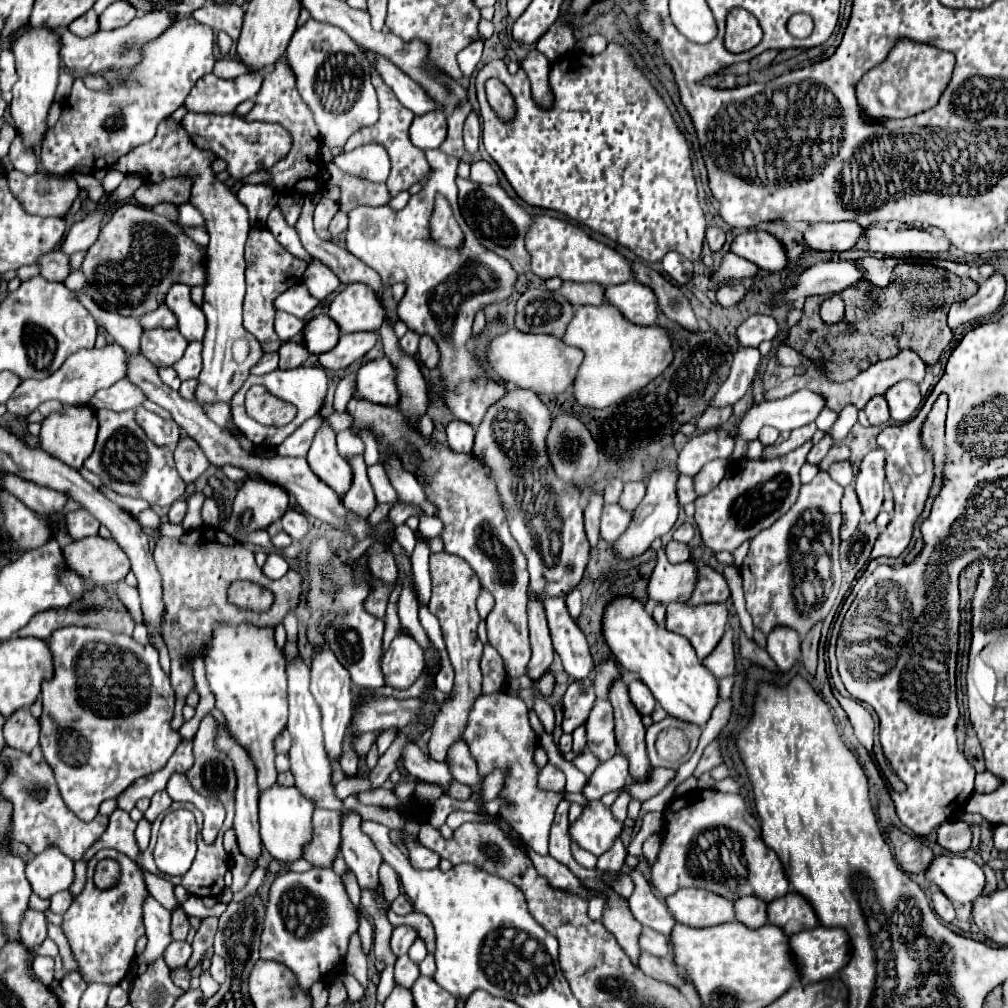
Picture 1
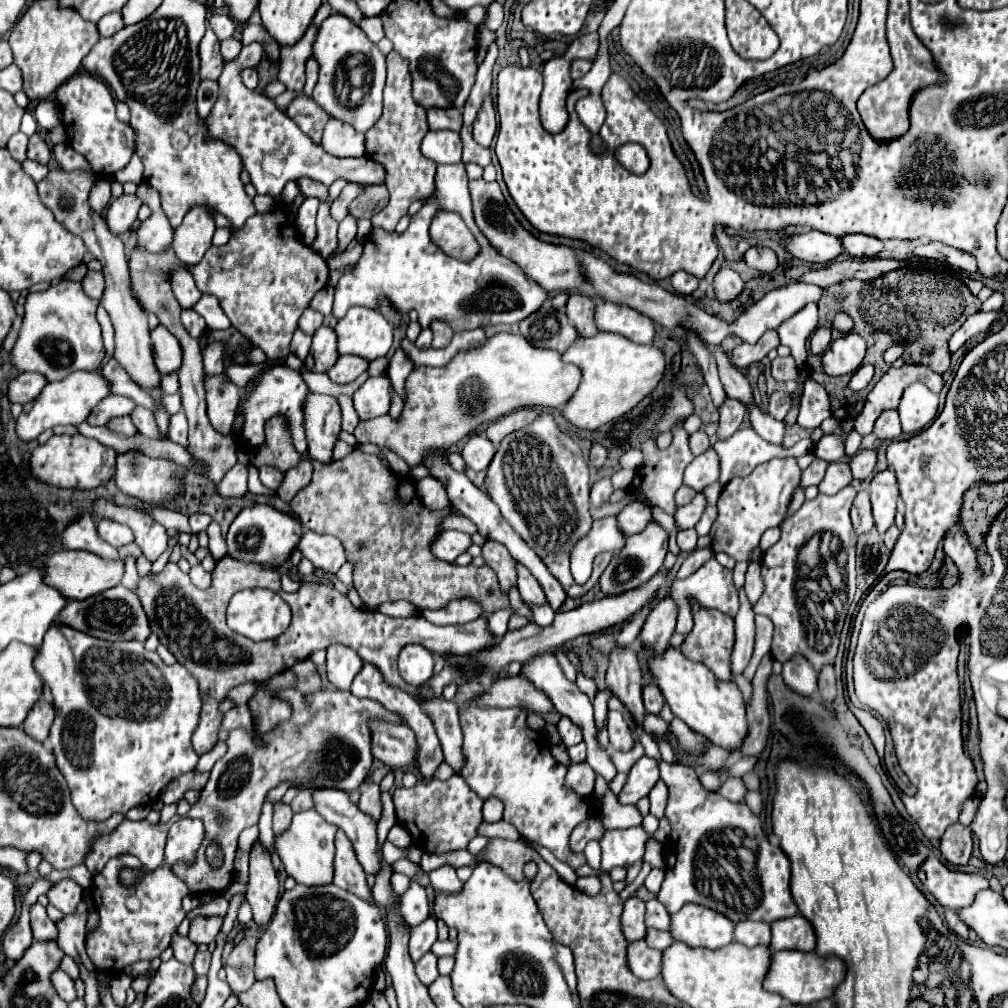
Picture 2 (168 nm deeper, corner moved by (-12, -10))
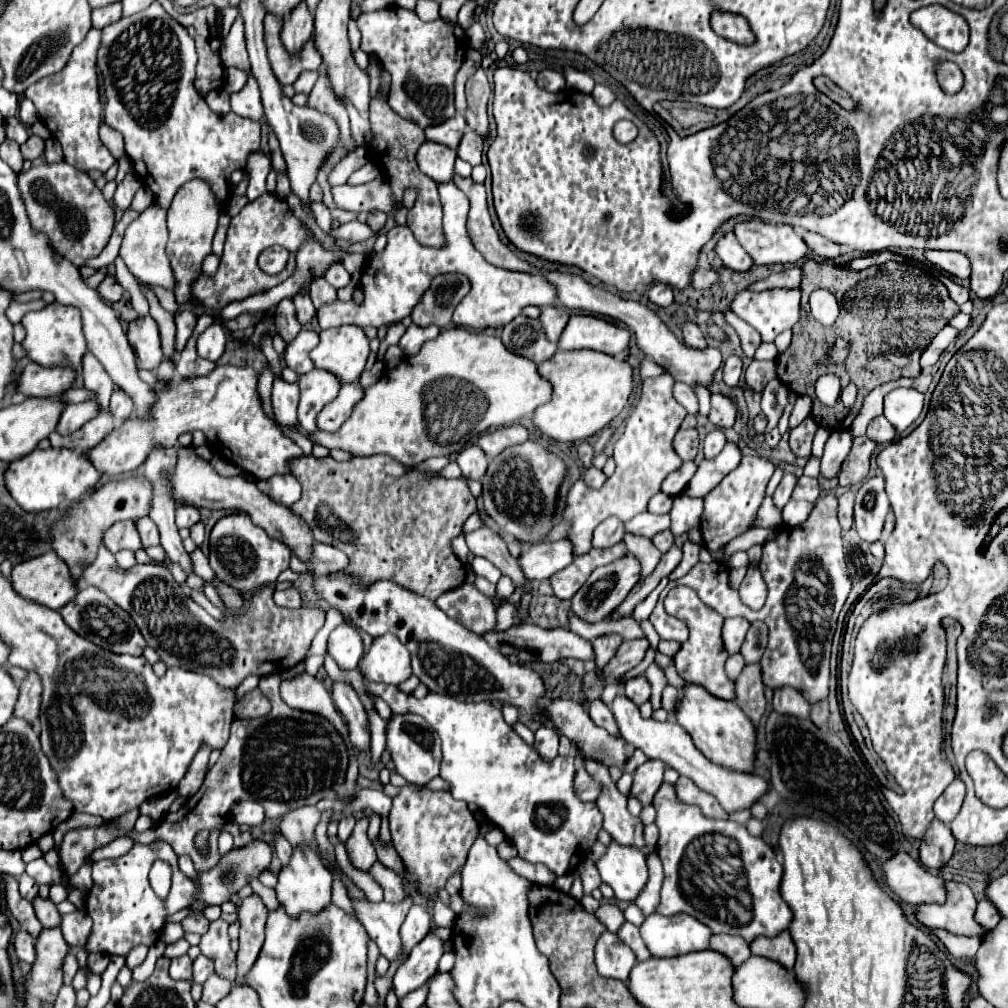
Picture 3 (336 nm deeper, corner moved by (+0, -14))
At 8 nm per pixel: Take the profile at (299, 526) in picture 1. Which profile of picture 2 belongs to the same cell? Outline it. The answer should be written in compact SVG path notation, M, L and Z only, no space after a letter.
M306 530L300 540L300 552L304 558L308 558L316 570L322 570L326 574L336 574L340 566L346 562L344 546L338 538L326 536L326 534L316 534Z

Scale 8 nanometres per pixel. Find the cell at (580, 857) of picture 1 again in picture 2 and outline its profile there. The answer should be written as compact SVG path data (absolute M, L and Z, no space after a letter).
M468 682L458 686L454 696L464 734L466 760L464 770L458 774L480 798L500 798L504 802L504 820L514 824L520 834L546 846L558 860L570 864L570 868L580 868L586 864L586 858L584 854L570 852L568 840L572 830L592 816L592 800L578 796L564 784L568 766L558 764L542 734L528 728L524 710L476 706L472 698L478 698L480 694L484 694L484 686Z

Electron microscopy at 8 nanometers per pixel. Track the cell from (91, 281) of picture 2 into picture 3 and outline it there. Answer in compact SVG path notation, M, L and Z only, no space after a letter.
M106 276L102 282L100 282L100 286L96 288L96 292L98 292L98 296L100 298L104 298L104 302L108 302L108 304L114 304L114 302L118 302L120 298L122 298L122 286L116 282L116 278L112 278L112 276Z

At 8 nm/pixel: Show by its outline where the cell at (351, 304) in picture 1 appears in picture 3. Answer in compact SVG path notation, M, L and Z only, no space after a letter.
M344 324L322 330L320 342L310 358L316 368L334 372L342 382L358 382L370 354L370 340L364 328Z

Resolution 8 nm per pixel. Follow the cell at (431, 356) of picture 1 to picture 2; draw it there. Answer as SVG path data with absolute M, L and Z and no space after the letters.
M432 322L430 330L434 332L434 340L432 340L432 348L444 348L450 338L452 338L452 328L446 322Z

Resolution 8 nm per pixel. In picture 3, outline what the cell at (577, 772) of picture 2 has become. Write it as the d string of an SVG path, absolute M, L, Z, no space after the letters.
M576 762L574 790L576 790L578 798L584 802L594 802L596 794L600 794L600 788L596 786L596 782L592 782L592 778L588 778L588 772L584 770L584 766L580 762Z

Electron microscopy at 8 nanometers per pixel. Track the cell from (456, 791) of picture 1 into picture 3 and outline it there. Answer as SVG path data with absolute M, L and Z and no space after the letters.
M406 784L400 788L400 792L392 798L388 820L398 854L416 874L418 884L426 894L434 894L436 888L442 888L446 880L464 866L480 826L466 802L454 800L444 790L434 792L420 784Z

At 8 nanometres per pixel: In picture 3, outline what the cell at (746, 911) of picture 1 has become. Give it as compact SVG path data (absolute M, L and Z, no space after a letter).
M714 934L710 938L710 948L726 954L734 966L740 966L742 962L746 962L752 956L750 944L744 938L738 938L732 934Z

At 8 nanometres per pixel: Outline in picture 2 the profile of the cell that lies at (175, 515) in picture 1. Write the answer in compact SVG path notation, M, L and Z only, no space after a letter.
M196 512L196 514L190 516L190 528L192 528L192 532L206 530L210 522L212 522L212 518L208 514L202 514L202 512Z

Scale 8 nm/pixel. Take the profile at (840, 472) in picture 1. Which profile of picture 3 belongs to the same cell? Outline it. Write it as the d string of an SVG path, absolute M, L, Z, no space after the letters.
M800 476L796 490L792 494L792 498L800 498L806 502L816 502L820 498L820 486L818 486L818 478L808 478L808 476Z

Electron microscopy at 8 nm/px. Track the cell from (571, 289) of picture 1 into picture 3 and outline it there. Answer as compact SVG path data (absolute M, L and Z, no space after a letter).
M544 306L542 308L540 320L544 322L544 328L546 328L546 334L548 334L550 342L560 340L560 334L564 332L564 328L568 324L568 318L570 318L570 310L564 310L560 306Z

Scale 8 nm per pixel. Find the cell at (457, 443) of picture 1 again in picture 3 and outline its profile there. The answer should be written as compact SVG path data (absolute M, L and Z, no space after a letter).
M468 446L462 452L458 452L456 462L462 470L464 478L472 478L472 480L480 480L484 476L484 470L488 468L488 460L486 454L480 450L480 446Z

